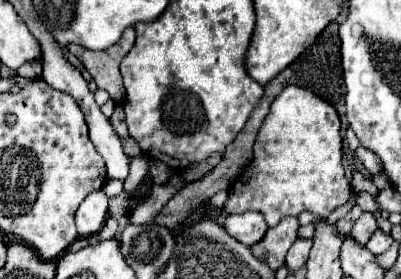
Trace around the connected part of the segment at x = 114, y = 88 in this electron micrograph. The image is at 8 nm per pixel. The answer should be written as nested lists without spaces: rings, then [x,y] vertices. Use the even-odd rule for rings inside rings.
[[[126,28],[122,38],[108,50],[94,52],[94,50],[86,50],[78,44],[70,44],[68,50],[84,64],[84,68],[90,72],[90,76],[94,78],[98,88],[104,88],[110,94],[110,98],[124,98],[126,88],[124,88],[118,66],[120,66],[122,58],[126,56],[126,52],[130,52],[130,48],[134,46],[134,38],[136,38],[134,28]]]

